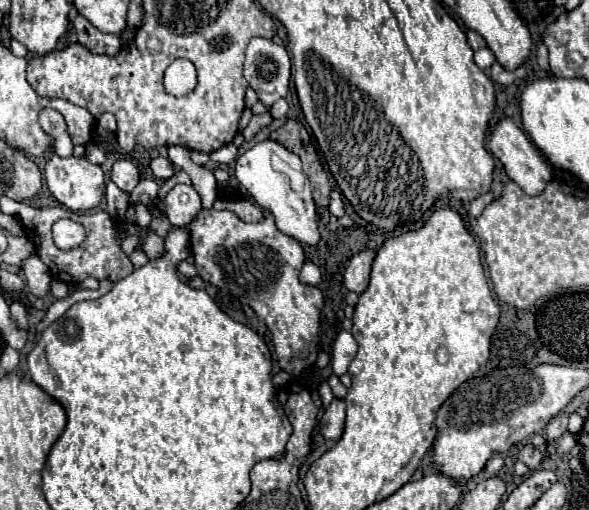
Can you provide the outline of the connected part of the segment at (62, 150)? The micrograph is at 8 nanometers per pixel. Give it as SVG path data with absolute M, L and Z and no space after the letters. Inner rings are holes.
M51 108L41 110L39 124L45 130L45 134L53 138L55 152L61 158L67 158L67 156L73 154L73 142L71 142L71 136L67 132L67 122L65 122L65 118L57 110L51 110Z

